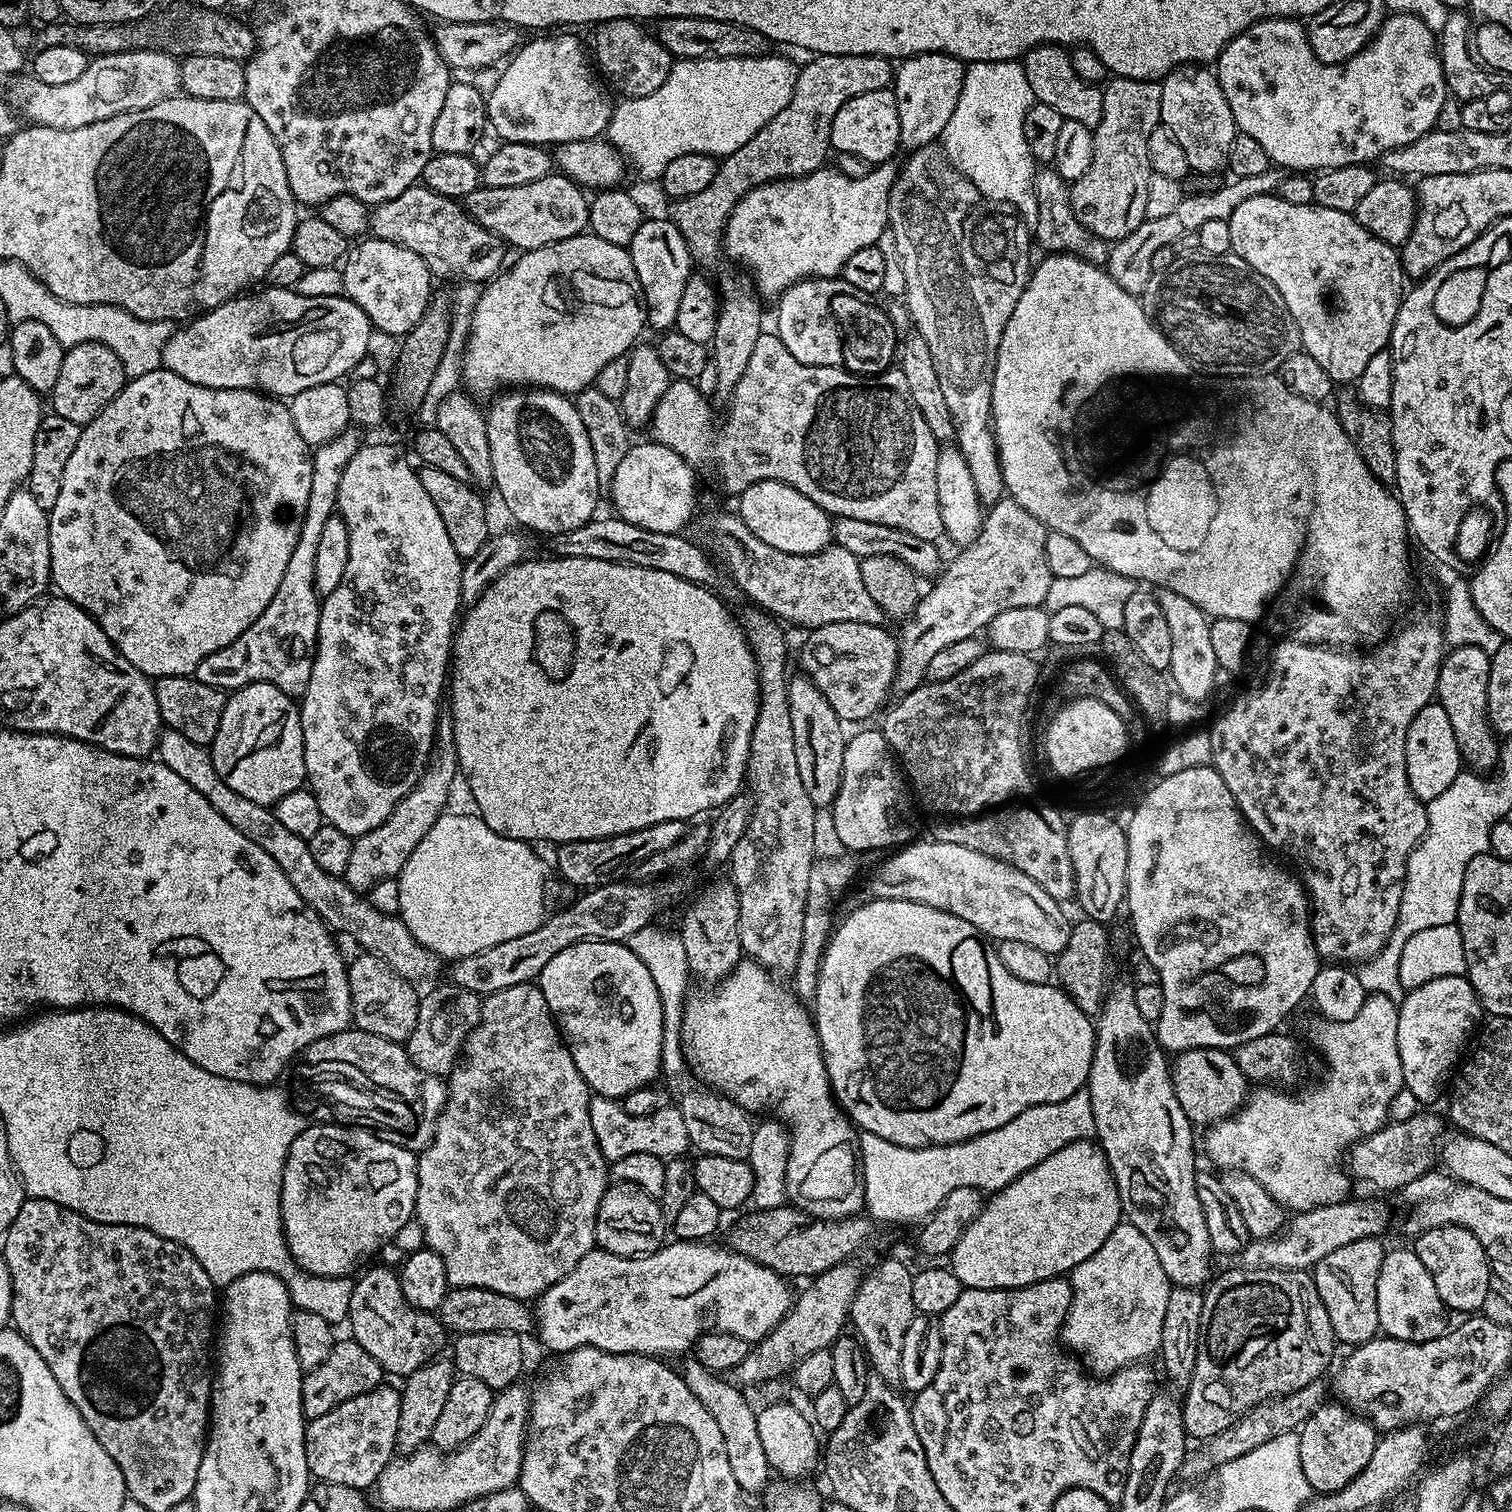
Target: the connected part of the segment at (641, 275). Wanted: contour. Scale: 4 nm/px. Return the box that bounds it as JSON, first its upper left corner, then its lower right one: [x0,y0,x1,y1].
[626,218,694,329]

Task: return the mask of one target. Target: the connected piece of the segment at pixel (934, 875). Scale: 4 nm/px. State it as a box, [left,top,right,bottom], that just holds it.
[868,839,1072,958]

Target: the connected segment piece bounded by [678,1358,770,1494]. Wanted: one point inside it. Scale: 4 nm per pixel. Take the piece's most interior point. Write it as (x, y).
(737, 1421)

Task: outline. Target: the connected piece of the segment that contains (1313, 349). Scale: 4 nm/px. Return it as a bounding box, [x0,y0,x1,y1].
[1227,194,1406,386]

